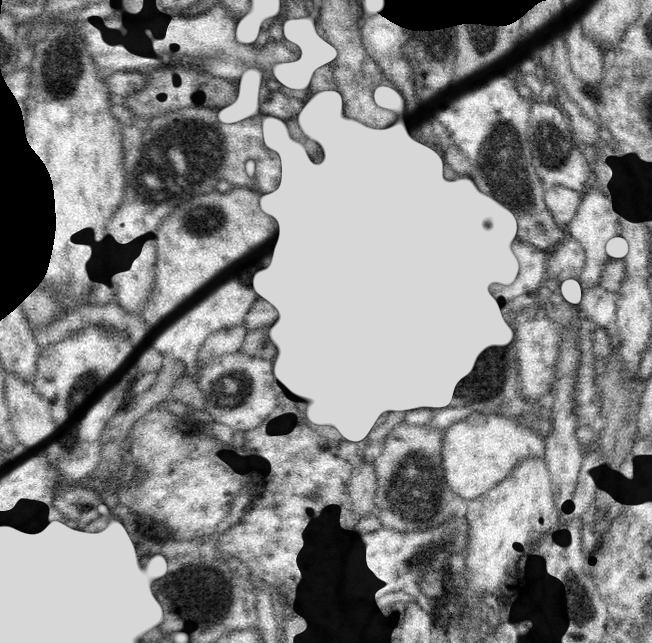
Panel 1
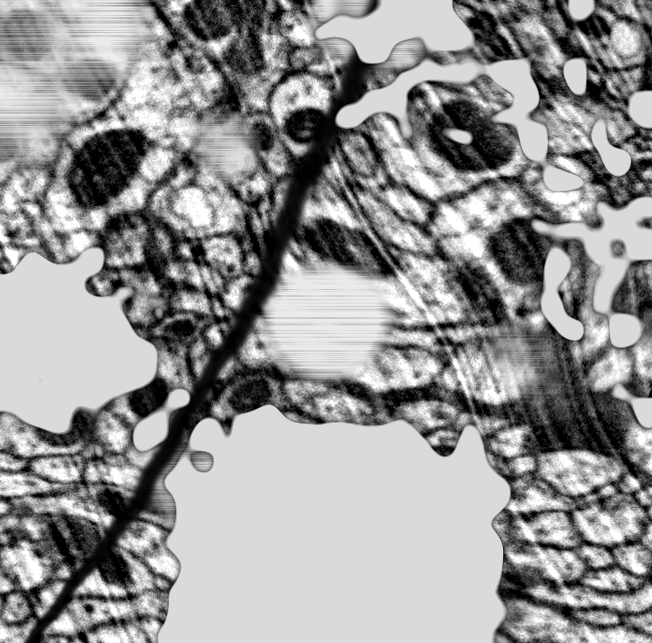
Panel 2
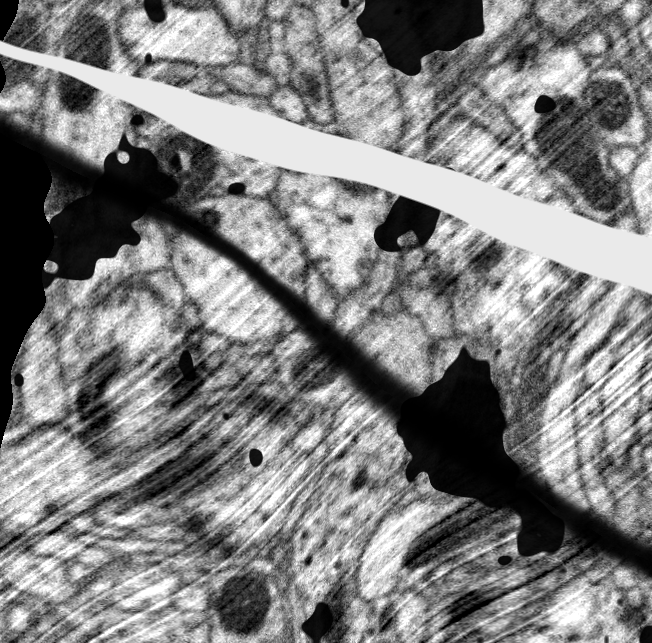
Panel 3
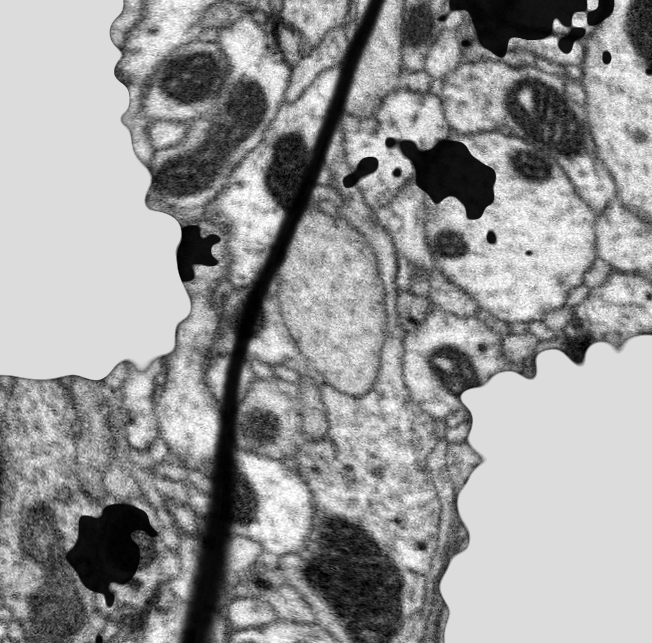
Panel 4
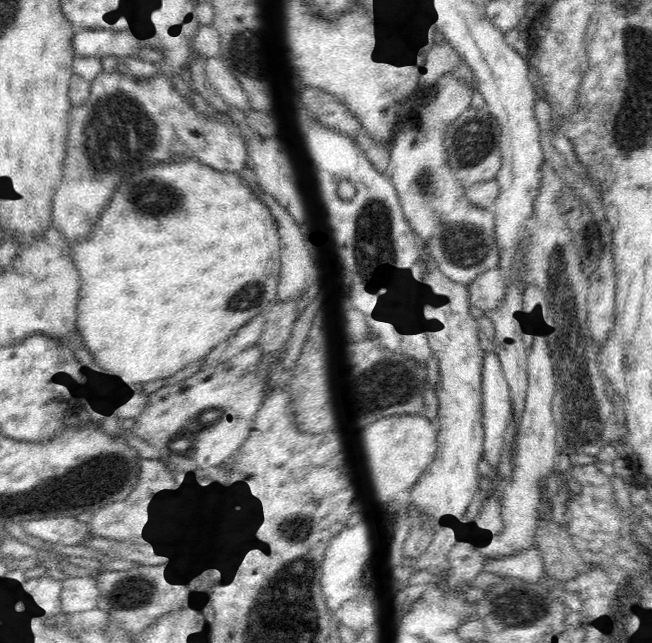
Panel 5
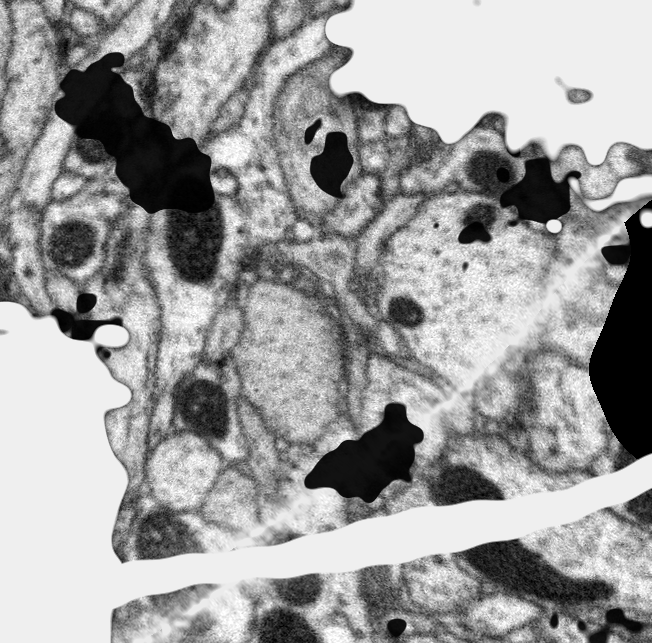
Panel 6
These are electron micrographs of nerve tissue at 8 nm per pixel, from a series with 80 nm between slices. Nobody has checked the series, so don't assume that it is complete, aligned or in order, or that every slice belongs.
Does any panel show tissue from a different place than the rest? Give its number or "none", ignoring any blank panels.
2

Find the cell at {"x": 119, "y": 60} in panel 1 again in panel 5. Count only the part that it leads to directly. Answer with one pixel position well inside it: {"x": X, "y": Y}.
{"x": 92, "y": 0}

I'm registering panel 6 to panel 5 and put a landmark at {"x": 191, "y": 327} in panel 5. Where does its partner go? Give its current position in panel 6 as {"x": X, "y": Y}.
{"x": 439, "y": 335}

